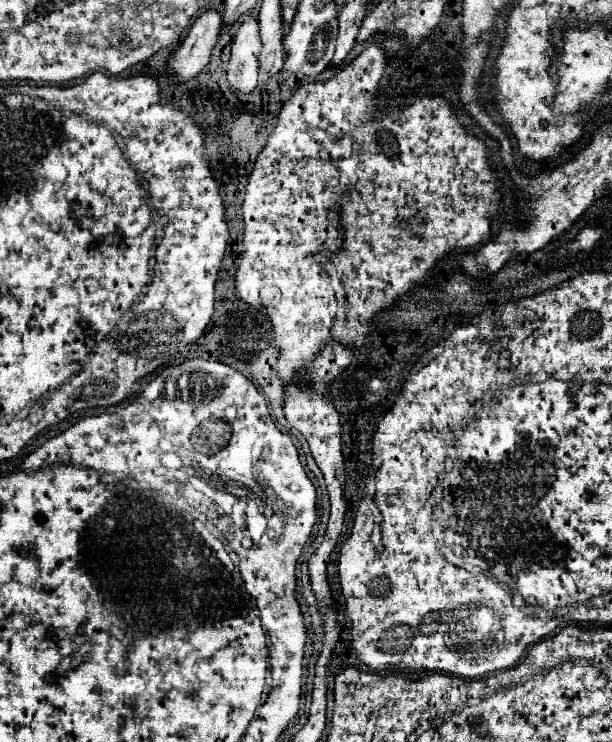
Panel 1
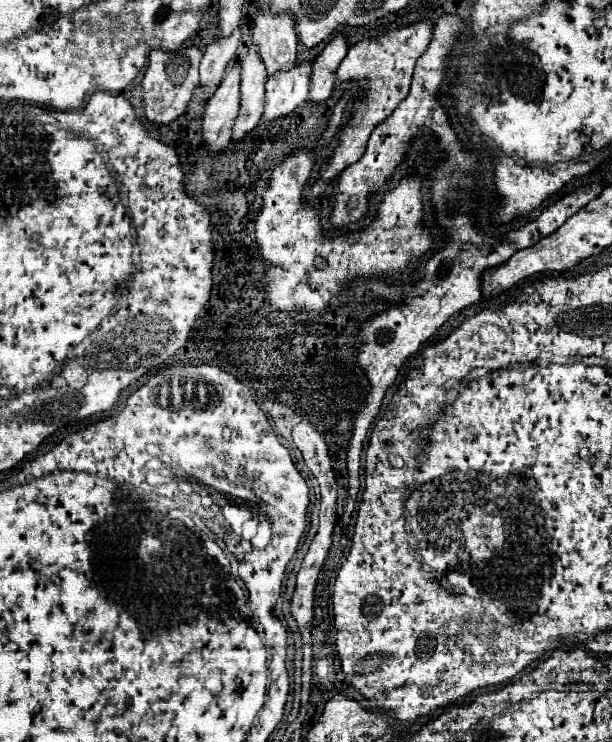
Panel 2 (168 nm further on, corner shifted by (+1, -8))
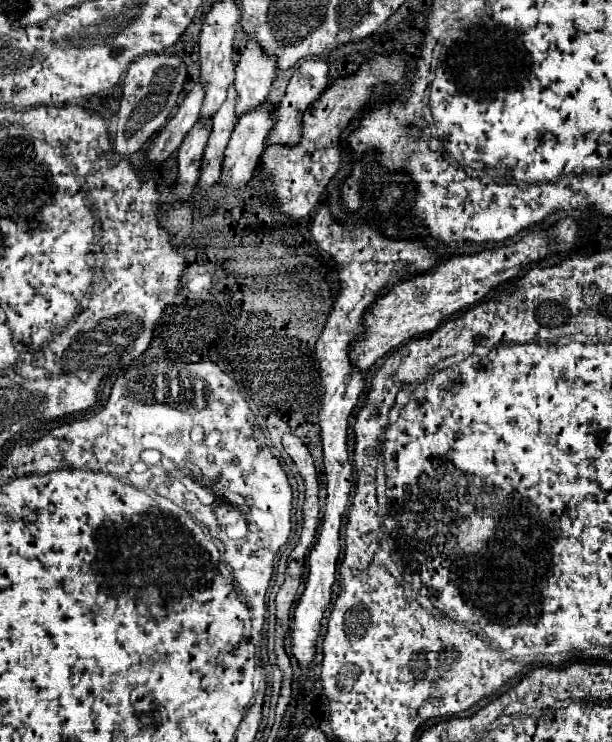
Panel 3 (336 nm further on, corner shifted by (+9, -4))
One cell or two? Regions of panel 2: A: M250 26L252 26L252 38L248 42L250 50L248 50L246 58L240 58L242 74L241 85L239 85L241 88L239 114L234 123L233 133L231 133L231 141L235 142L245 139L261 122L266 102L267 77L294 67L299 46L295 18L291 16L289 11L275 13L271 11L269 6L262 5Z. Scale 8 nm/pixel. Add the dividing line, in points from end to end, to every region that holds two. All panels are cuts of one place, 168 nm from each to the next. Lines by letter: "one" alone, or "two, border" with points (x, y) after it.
A: two, border (250, 42), (252, 41), (258, 47), (258, 55), (265, 66), (267, 76)

